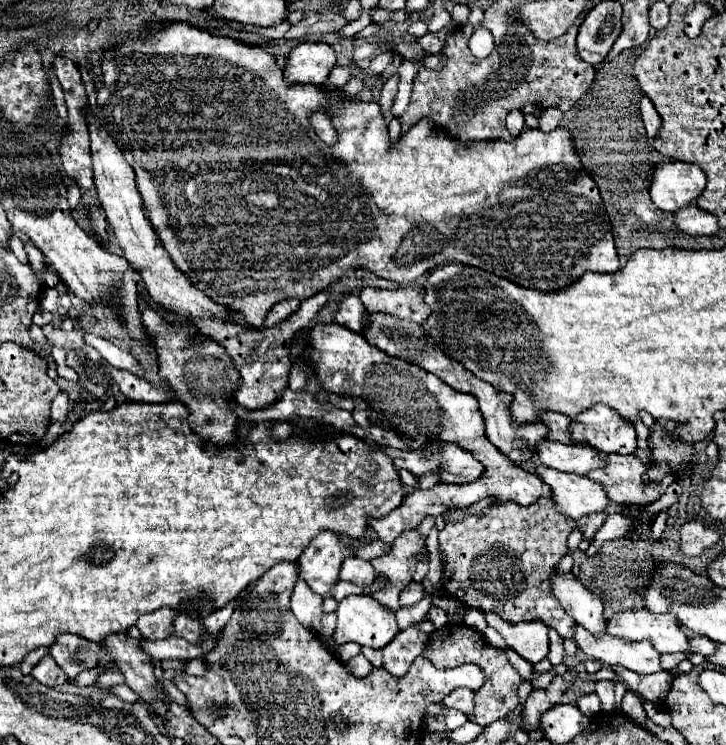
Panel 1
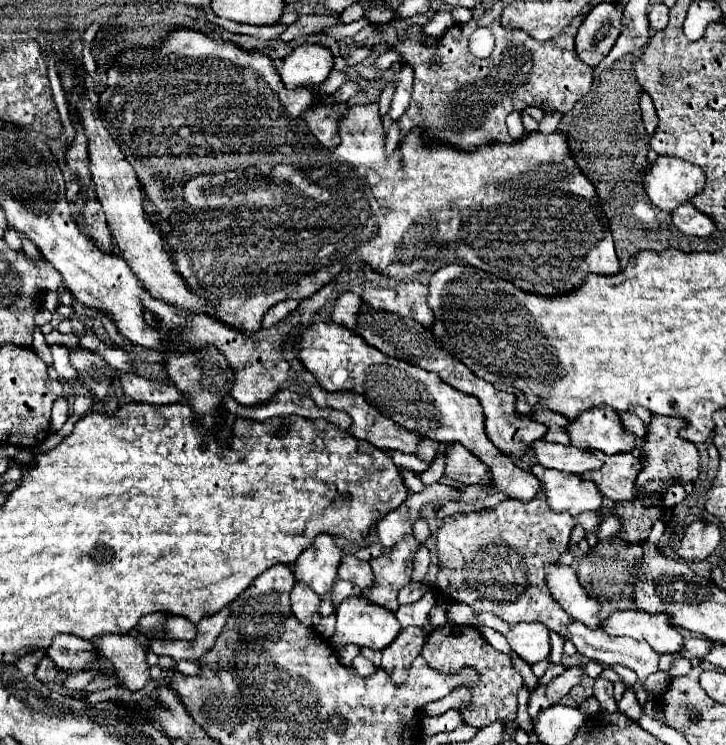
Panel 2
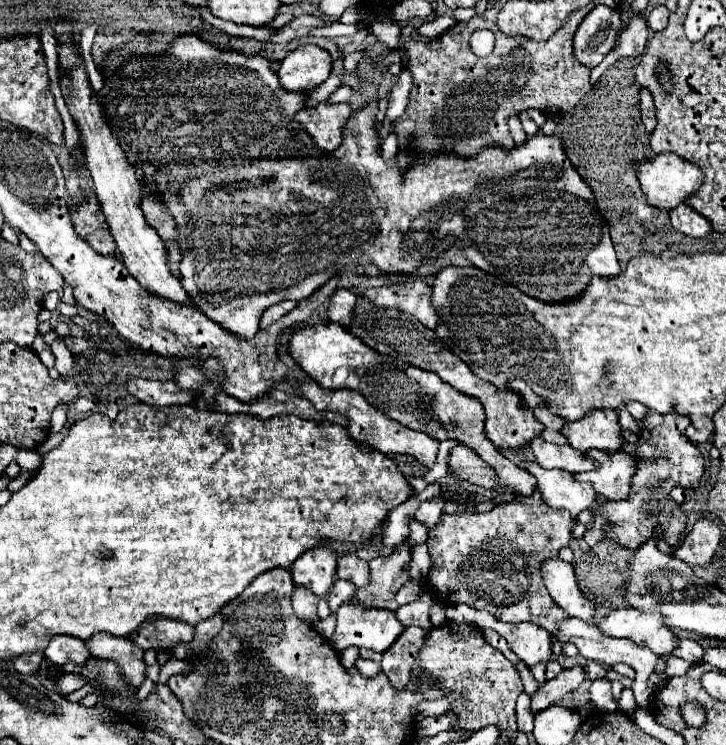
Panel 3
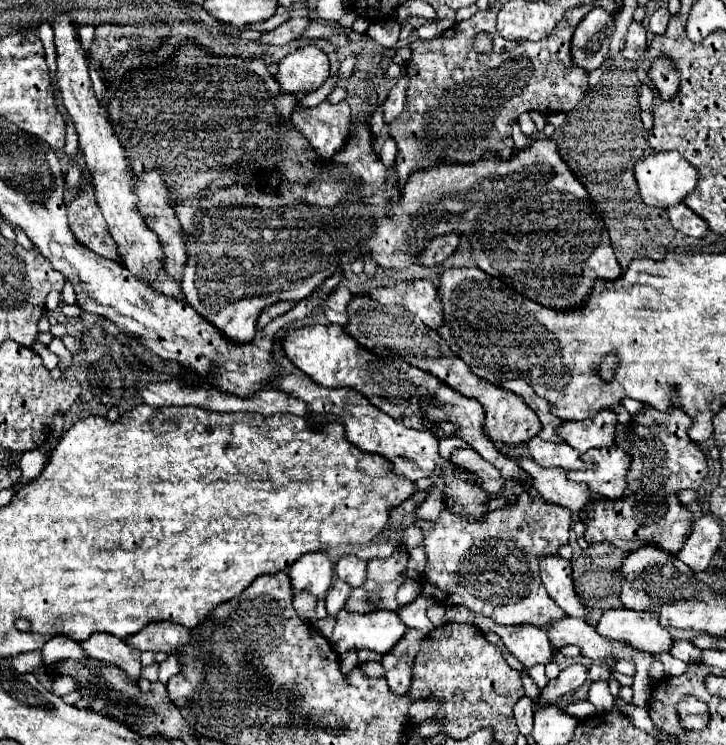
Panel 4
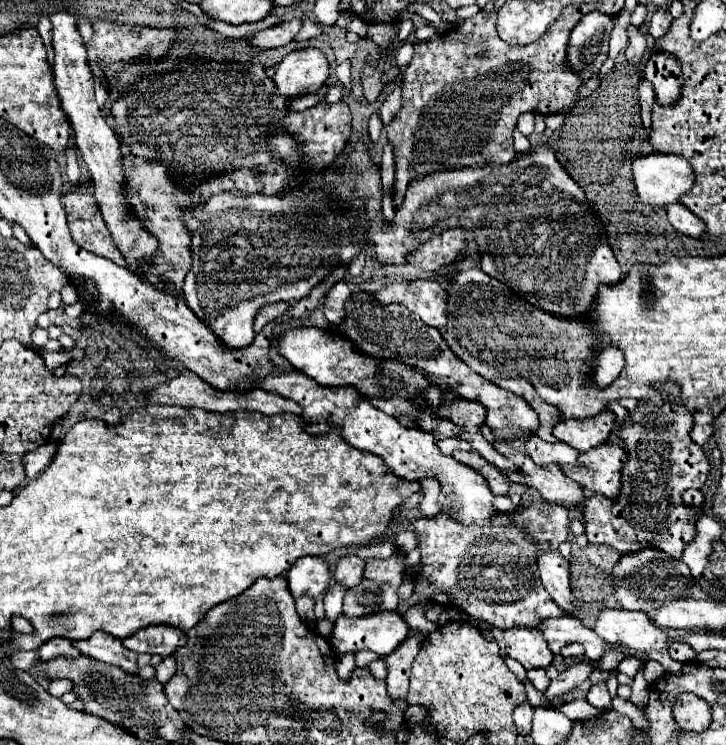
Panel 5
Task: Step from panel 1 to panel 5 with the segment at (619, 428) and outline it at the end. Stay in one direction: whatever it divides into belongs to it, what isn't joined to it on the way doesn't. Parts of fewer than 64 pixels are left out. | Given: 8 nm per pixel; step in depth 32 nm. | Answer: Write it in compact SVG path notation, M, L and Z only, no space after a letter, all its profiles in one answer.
M602 410L594 418L586 420L562 420L556 426L558 440L570 444L578 452L586 452L594 446L608 444L616 416L610 410Z

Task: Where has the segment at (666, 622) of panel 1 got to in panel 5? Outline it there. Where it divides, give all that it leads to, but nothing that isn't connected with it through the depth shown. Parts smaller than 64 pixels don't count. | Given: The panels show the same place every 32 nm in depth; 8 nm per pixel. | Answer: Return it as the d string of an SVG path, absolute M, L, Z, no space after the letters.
M622 608L602 610L596 622L596 634L608 642L634 648L638 652L668 650L668 634L648 614Z

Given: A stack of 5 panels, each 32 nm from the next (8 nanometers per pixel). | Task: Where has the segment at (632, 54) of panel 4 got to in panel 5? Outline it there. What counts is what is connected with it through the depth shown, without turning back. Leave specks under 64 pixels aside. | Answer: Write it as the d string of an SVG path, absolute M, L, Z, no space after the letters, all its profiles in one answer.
M630 26L628 30L628 46L624 50L624 56L630 64L640 64L642 56L646 52L646 38L640 26Z

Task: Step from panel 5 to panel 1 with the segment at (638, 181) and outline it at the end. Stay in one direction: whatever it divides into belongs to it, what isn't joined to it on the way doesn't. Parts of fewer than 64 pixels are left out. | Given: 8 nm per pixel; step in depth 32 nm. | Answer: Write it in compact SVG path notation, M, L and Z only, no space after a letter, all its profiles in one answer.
M664 158L652 176L648 192L660 210L676 212L678 208L696 202L704 188L706 176L698 166Z

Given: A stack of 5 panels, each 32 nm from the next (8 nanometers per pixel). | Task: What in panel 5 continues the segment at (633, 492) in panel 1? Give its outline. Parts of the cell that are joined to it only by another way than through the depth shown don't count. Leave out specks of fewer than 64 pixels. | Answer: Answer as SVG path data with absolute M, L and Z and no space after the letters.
M606 444L580 454L580 464L584 466L562 470L568 474L568 478L584 484L584 488L604 494L606 498L616 498L622 492L622 468L626 460L626 450Z

